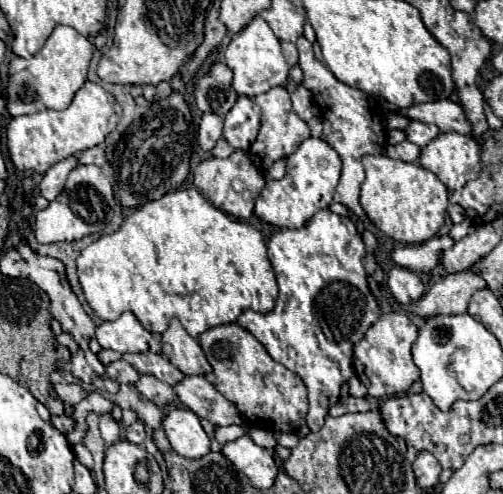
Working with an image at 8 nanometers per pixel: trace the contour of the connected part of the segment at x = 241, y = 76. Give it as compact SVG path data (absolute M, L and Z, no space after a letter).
M255 16L239 34L233 36L225 50L225 64L233 70L233 88L237 94L247 98L255 98L275 86L285 86L289 78L289 64L281 54L281 44L269 24L259 16Z

